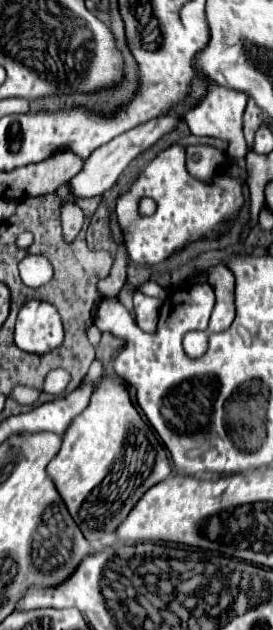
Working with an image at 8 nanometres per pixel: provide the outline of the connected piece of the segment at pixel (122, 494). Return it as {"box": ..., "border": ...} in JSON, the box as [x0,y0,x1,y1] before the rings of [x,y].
{"box":[47,377,171,541],"border":[[[103,377],[97,391],[91,395],[89,407],[81,415],[77,415],[69,429],[63,433],[61,449],[49,461],[47,475],[53,479],[61,499],[65,501],[71,517],[75,519],[83,535],[89,541],[97,541],[113,533],[115,527],[119,527],[119,523],[129,515],[129,511],[149,487],[171,475],[171,461],[151,425],[147,425],[133,407],[125,383],[117,377]]]}

